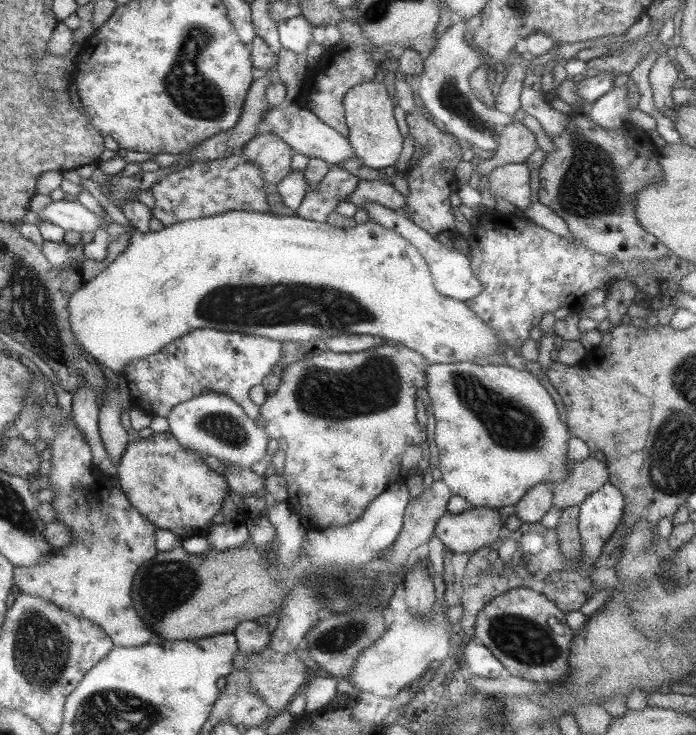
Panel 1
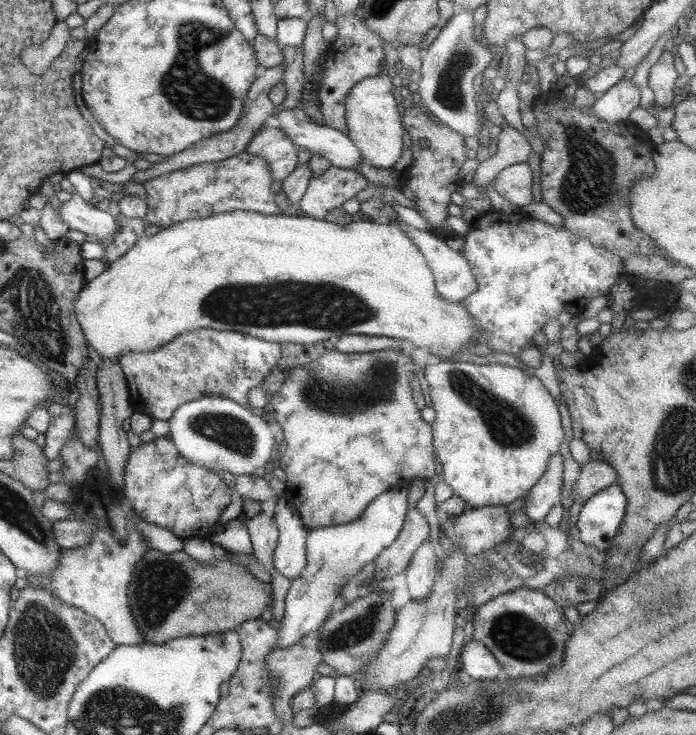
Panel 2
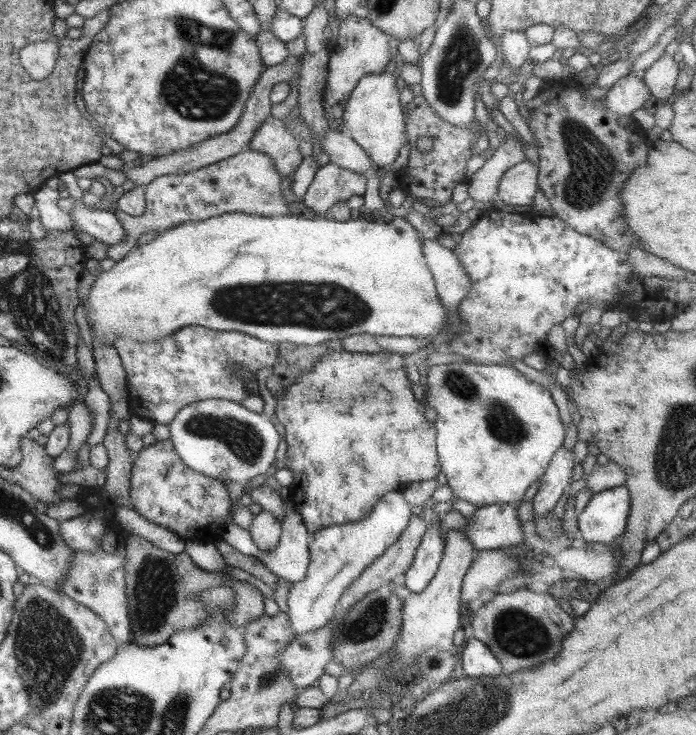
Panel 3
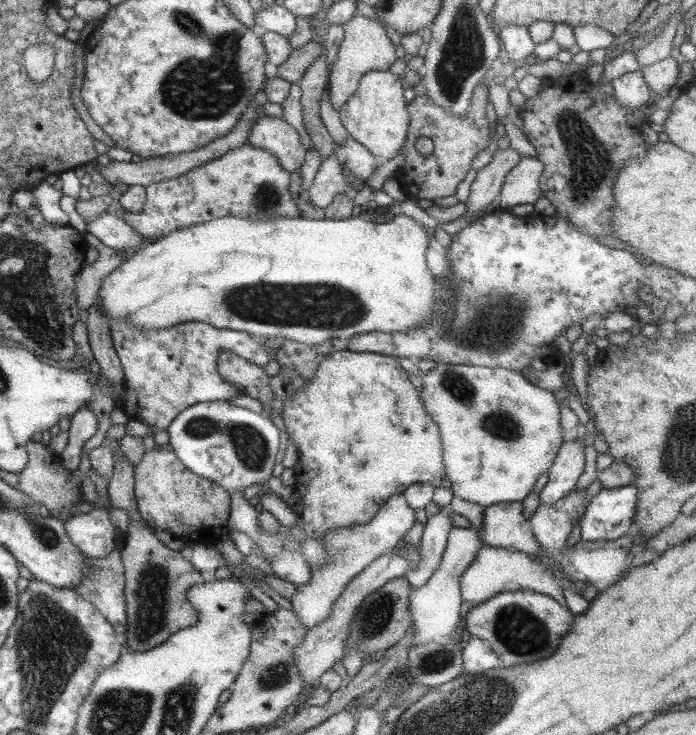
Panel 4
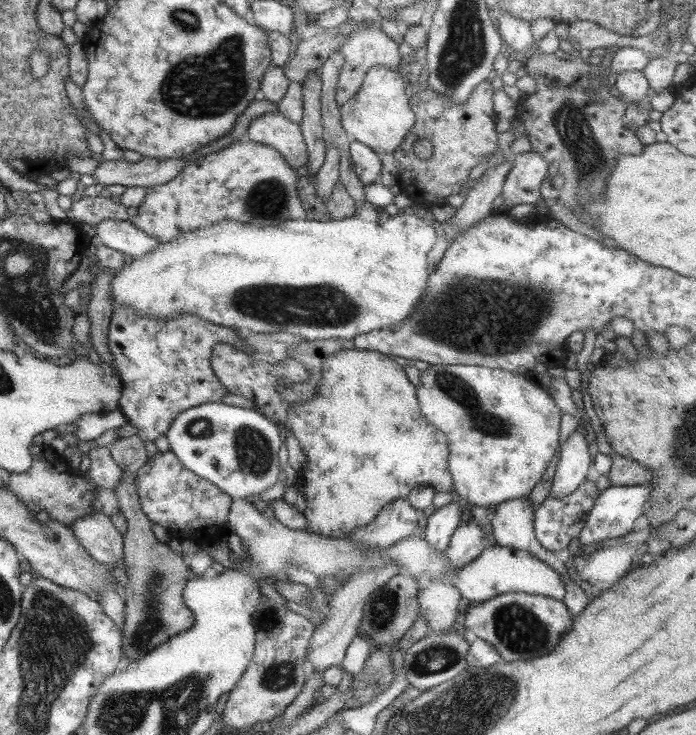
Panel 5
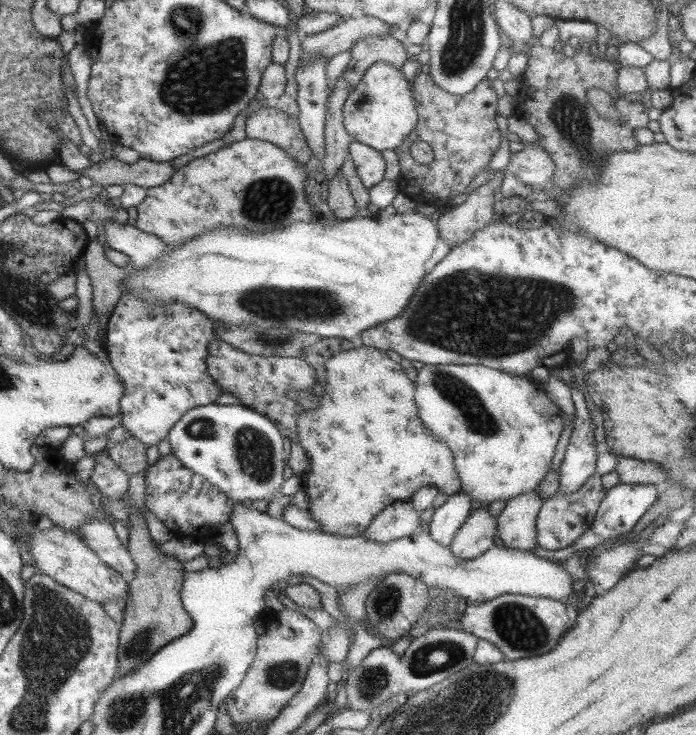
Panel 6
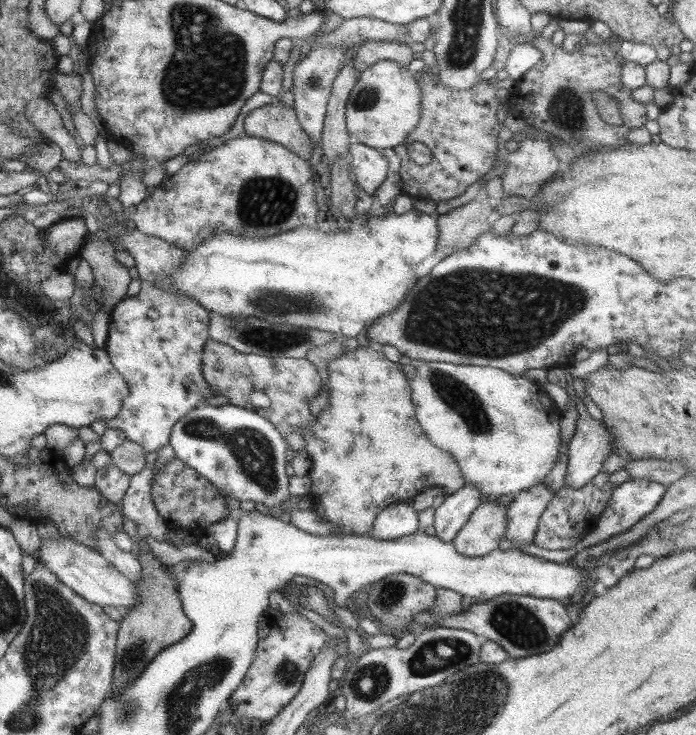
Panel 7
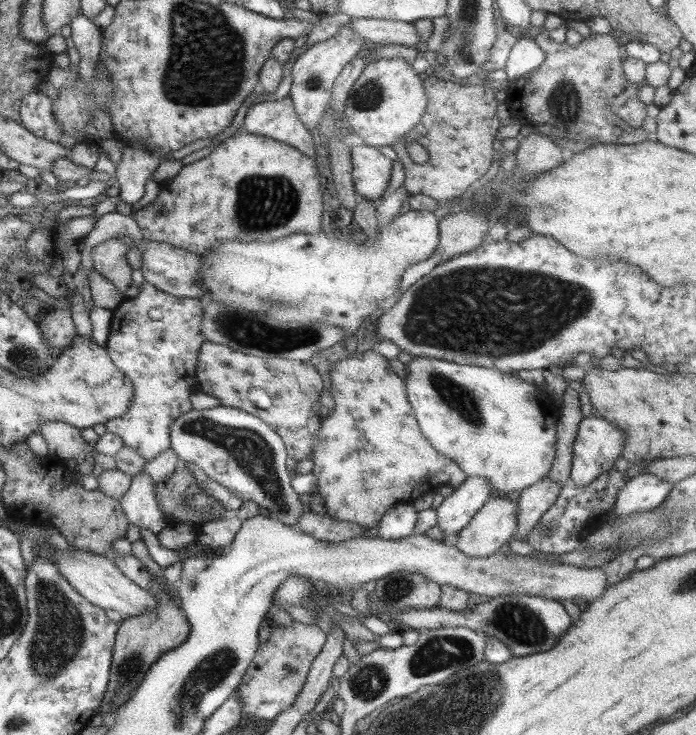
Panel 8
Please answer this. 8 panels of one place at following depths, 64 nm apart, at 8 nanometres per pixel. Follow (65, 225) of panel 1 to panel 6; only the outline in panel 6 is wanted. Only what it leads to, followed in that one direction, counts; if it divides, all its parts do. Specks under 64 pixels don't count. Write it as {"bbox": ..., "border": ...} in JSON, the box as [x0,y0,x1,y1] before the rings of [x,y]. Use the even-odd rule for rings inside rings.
{"bbox":[104,221,172,269],"border":[[[117,221],[105,222],[104,236],[110,249],[129,256],[131,263],[138,269],[150,265],[162,253],[168,253],[172,249],[156,236],[142,232],[132,221],[126,224]]]}

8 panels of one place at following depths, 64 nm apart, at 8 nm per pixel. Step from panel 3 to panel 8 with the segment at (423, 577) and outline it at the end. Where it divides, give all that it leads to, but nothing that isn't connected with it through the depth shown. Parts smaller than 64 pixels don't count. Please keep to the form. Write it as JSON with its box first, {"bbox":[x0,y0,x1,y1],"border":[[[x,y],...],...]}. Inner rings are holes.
{"bbox":[437,476,492,538],"border":[[[482,476],[467,477],[458,488],[446,499],[444,499],[437,508],[437,526],[444,533],[444,538],[458,535],[478,513],[480,507],[486,504],[490,497],[492,488],[490,482]]]}

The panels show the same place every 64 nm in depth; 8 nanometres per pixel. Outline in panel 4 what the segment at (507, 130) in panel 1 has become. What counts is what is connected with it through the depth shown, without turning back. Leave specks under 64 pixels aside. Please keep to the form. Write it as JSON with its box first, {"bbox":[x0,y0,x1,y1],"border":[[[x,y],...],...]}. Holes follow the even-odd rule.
{"bbox":[462,147,522,218],"border":[[[512,147],[497,150],[492,162],[478,169],[476,180],[472,182],[470,195],[466,201],[467,211],[462,215],[477,218],[490,211],[494,199],[499,198],[506,176],[519,162],[522,155]]]}

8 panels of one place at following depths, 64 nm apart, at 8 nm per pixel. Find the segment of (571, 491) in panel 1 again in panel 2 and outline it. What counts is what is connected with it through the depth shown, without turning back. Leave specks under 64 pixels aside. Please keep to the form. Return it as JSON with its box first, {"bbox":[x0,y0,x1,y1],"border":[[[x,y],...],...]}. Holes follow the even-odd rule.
{"bbox":[572,456,618,500],"border":[[[593,456],[586,464],[581,465],[581,472],[572,487],[572,500],[587,500],[591,495],[618,484],[618,472],[606,461],[597,461]]]}

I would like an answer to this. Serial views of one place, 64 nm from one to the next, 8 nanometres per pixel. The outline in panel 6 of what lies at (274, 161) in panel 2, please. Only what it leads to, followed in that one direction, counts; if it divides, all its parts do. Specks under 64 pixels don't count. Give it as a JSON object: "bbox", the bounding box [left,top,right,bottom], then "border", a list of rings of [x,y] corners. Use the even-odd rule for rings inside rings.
{"bbox":[245,104,313,164],"border":[[[273,104],[254,112],[245,123],[247,138],[272,142],[300,164],[308,162],[313,155],[297,118]]]}

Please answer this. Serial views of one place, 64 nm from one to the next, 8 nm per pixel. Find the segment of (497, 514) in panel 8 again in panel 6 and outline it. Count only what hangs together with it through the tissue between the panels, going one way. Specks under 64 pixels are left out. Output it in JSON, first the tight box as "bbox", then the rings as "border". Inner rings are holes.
{"bbox":[449,508,497,560],"border":[[[478,508],[465,520],[449,547],[459,560],[473,560],[494,548],[497,537],[497,518],[490,515],[490,508]]]}

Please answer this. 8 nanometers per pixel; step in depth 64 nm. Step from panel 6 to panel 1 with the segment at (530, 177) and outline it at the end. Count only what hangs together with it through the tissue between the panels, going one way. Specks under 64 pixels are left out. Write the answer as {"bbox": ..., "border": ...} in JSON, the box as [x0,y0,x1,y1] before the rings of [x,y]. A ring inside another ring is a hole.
{"bbox":[487,163,534,211],"border":[[[508,163],[492,169],[487,176],[490,191],[523,211],[534,201],[531,194],[530,170],[525,163]]]}

